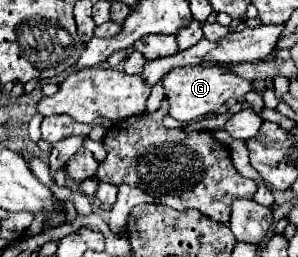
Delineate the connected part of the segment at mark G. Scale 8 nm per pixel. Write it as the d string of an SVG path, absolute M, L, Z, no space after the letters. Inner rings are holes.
M225 66L173 68L171 72L167 72L163 86L165 86L165 94L169 98L169 106L171 106L169 114L181 122L191 122L201 116L207 116L207 114L219 110L221 106L225 106L227 102L241 100L247 92L253 90L253 84L249 80L237 76L235 72L231 72Z

